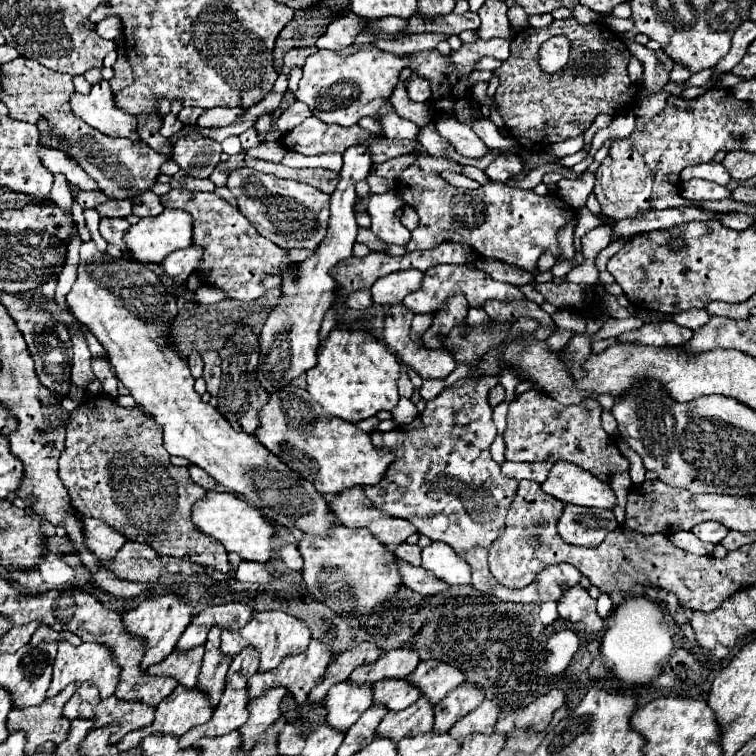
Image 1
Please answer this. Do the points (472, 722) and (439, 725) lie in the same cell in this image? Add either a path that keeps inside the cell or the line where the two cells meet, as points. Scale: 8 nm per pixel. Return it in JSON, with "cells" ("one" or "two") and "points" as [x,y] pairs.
{"cells":"two","points":[[449,732],[450,728],[460,718],[475,710],[485,699]]}

